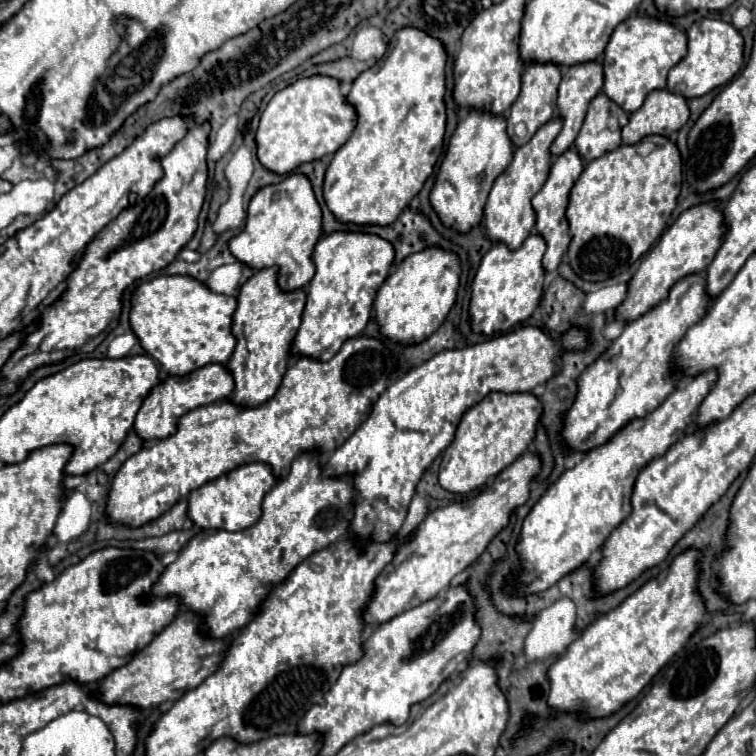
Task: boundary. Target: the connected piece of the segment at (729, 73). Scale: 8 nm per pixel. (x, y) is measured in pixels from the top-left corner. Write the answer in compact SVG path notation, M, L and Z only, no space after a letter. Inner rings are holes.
M705 17L691 25L691 29L687 31L687 41L689 53L669 71L667 77L667 91L671 93L679 93L687 99L701 97L729 83L743 65L743 37L731 23Z

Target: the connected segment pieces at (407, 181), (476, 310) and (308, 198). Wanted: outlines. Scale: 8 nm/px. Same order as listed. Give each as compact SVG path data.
M405 27L397 33L397 45L377 71L365 71L355 79L345 101L355 109L357 123L349 141L333 155L325 171L323 199L333 217L353 225L391 225L409 201L421 191L425 179L443 151L445 135L445 61L447 53L439 39L419 29Z
M531 233L517 251L511 251L503 243L497 243L485 253L485 257L481 259L481 265L479 265L479 269L473 277L473 283L471 283L469 323L471 323L471 329L475 333L483 333L483 335L507 333L509 329L521 325L523 321L527 321L533 315L533 311L539 305L541 293L543 293L543 277L545 277L545 271L543 271L543 265L541 265L543 255L545 255L545 243L535 233Z
M289 175L277 185L267 185L255 193L247 207L245 227L239 235L227 241L231 255L251 267L279 267L277 283L283 291L303 289L315 275L315 265L311 261L313 249L321 237L321 209L315 201L311 183L305 175Z

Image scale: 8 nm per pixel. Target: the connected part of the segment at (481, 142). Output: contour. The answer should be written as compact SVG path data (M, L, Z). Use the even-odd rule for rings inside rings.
M469 111L467 117L459 121L429 193L429 203L447 229L469 233L481 223L487 191L491 191L491 183L507 169L511 155L513 145L501 115L499 119L491 119L491 115L475 115L475 111Z

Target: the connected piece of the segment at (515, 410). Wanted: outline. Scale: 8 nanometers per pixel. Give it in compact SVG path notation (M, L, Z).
M491 393L479 405L471 407L463 415L453 443L443 451L439 485L451 493L465 495L489 483L533 441L541 411L541 401L533 393Z

